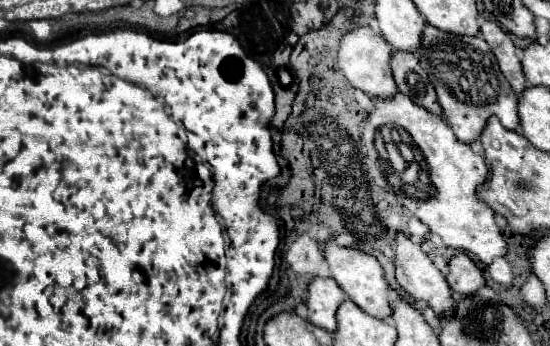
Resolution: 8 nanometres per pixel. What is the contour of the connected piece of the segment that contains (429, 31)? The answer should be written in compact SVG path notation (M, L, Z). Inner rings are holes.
M431 25L423 31L423 43L419 47L421 67L429 73L429 79L437 91L443 107L443 117L463 143L473 143L481 137L489 117L499 117L505 129L519 129L517 95L499 71L499 65L491 53L491 47L483 37L459 37L453 33L439 31Z

